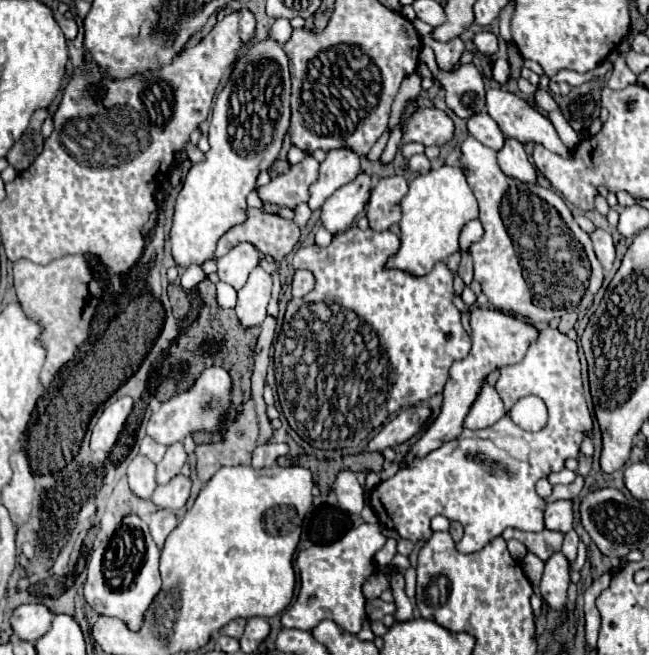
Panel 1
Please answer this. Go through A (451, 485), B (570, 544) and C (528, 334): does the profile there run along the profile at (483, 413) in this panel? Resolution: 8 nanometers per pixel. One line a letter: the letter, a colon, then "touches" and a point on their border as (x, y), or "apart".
A: touches (495, 421)
B: apart
C: touches (472, 404)

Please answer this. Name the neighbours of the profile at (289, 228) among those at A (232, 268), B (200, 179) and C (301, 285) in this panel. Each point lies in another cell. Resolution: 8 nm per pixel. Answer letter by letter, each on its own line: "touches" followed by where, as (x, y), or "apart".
A: touches (241, 243)
B: touches (229, 229)
C: apart

